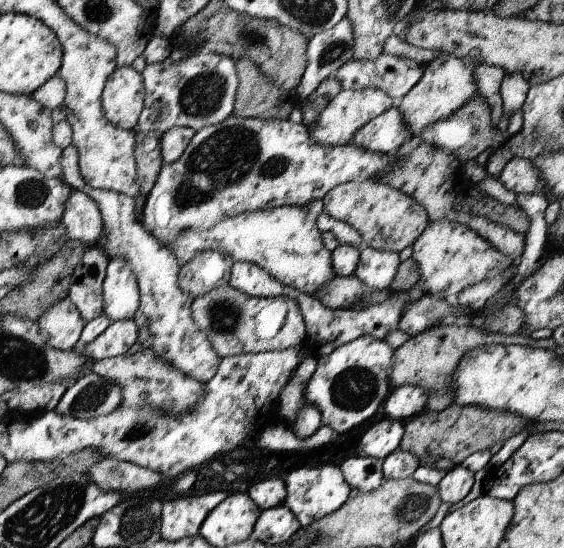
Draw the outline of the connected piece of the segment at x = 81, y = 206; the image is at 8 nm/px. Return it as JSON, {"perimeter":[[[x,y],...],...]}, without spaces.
{"perimeter":[[[73,190],[61,222],[67,237],[86,244],[96,244],[104,237],[103,220],[98,205],[88,194]]]}

